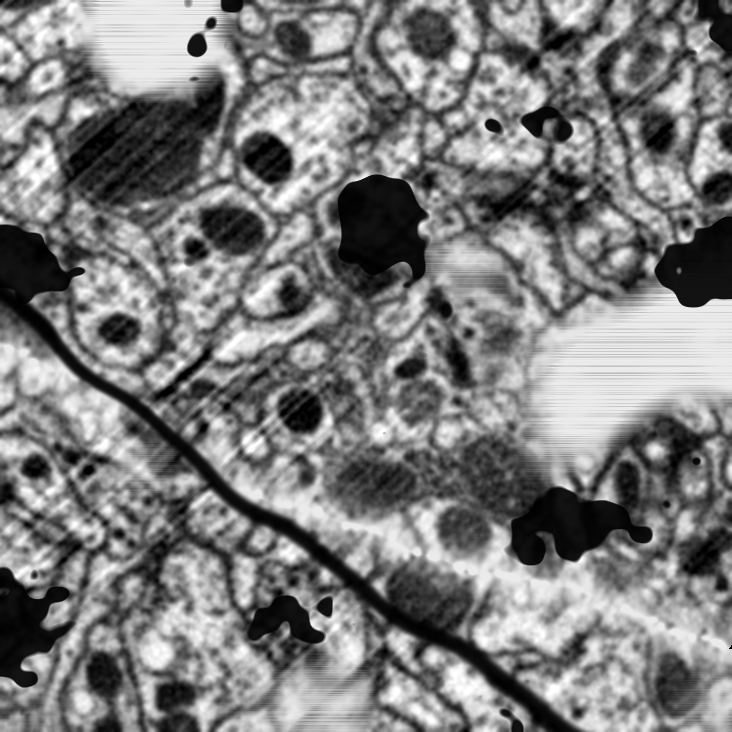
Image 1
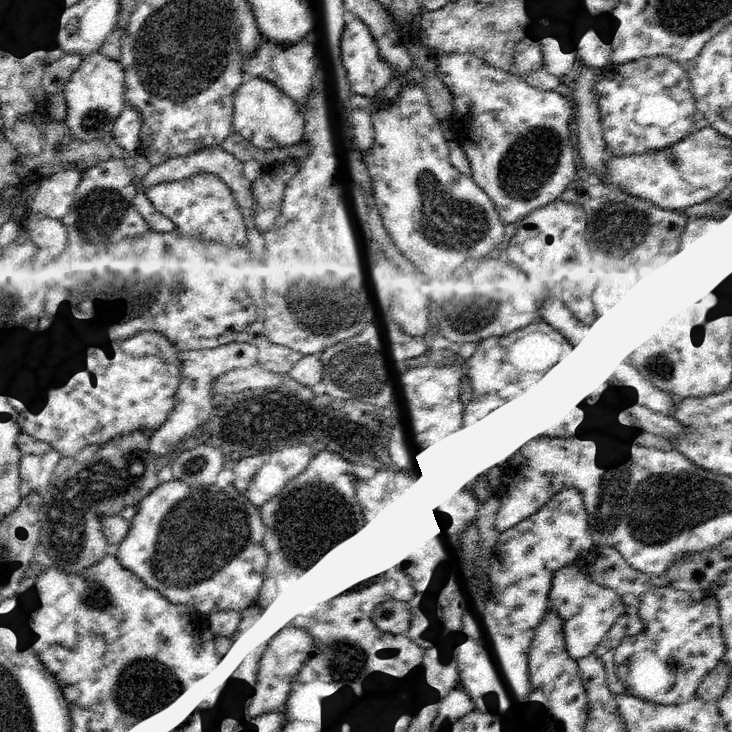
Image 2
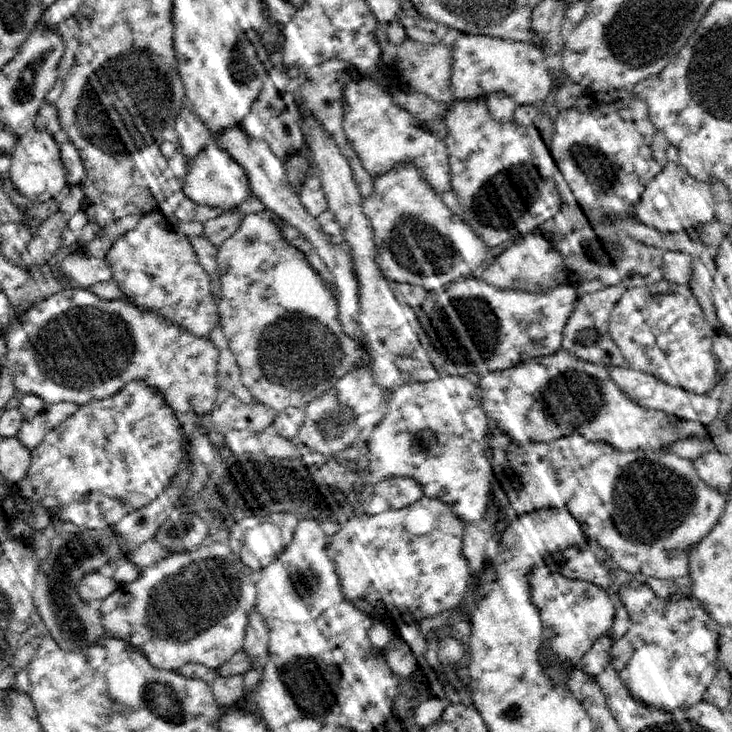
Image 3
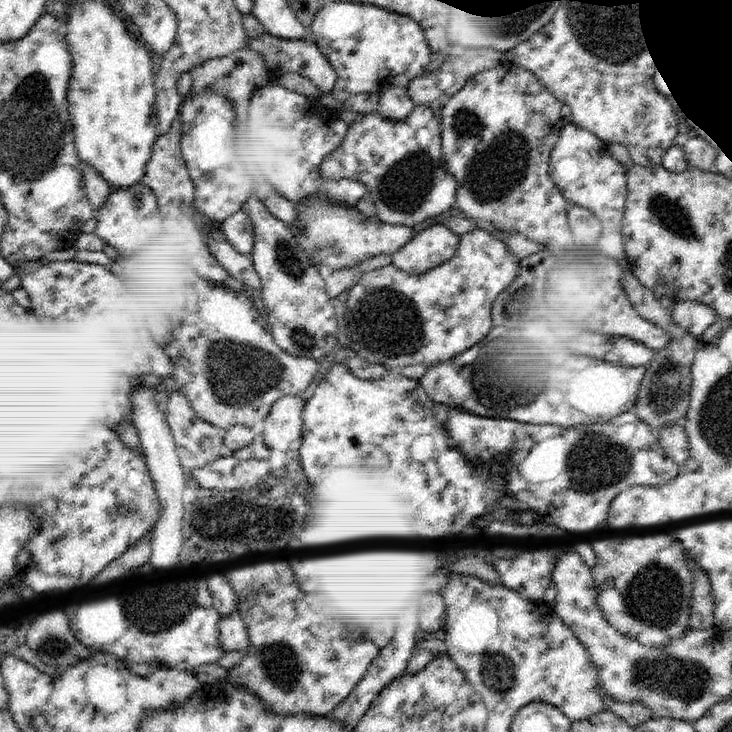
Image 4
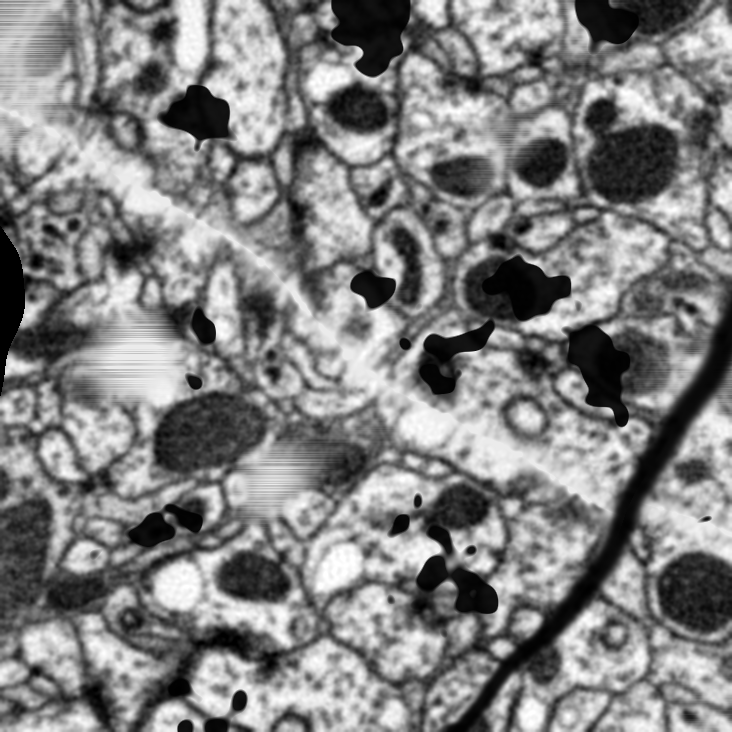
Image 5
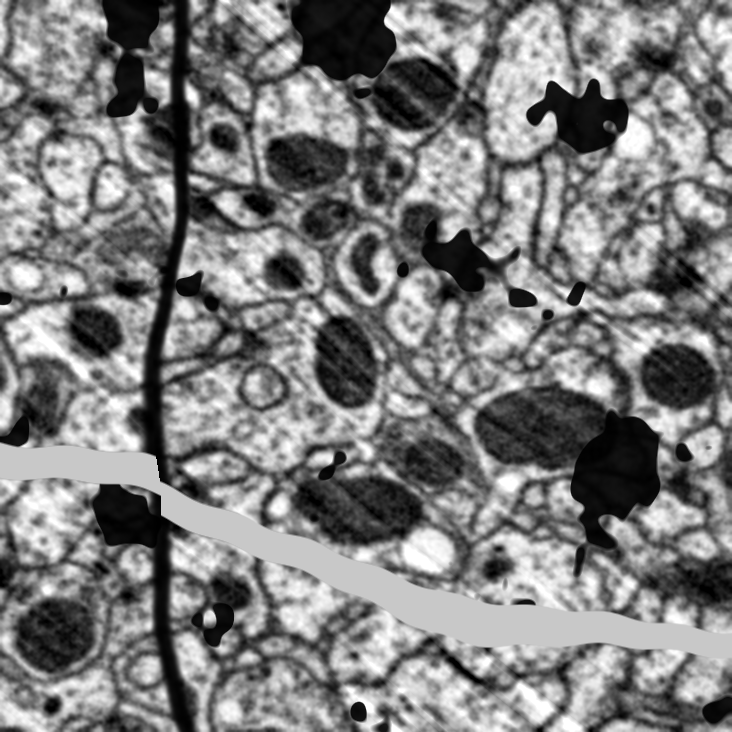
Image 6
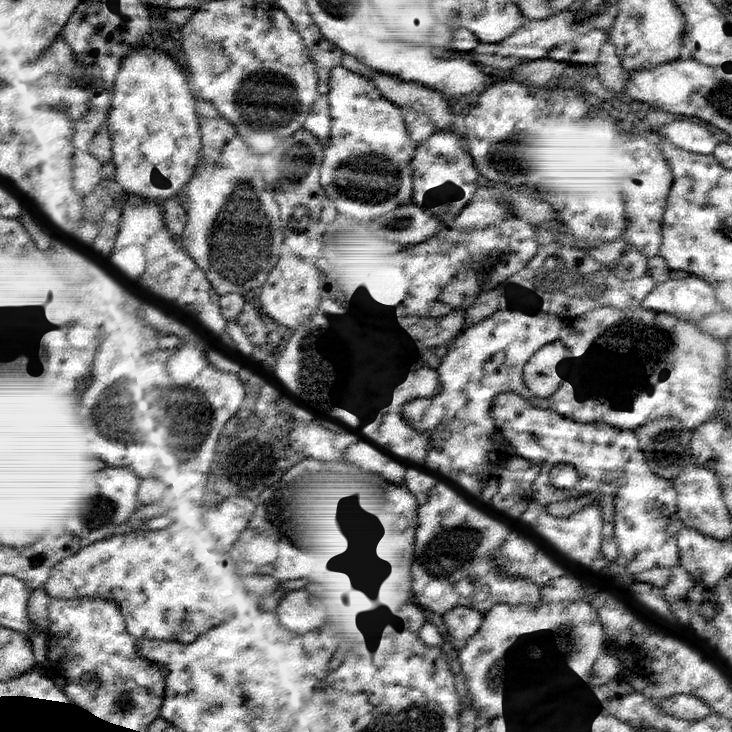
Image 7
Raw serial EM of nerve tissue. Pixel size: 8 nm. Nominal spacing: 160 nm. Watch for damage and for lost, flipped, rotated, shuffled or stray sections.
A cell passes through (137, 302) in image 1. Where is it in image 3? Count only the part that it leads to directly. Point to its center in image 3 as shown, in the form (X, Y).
(659, 328)

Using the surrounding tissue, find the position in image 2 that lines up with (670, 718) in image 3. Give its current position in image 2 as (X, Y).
(667, 719)

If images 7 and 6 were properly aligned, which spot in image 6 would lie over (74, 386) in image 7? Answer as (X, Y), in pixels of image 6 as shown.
(612, 402)

